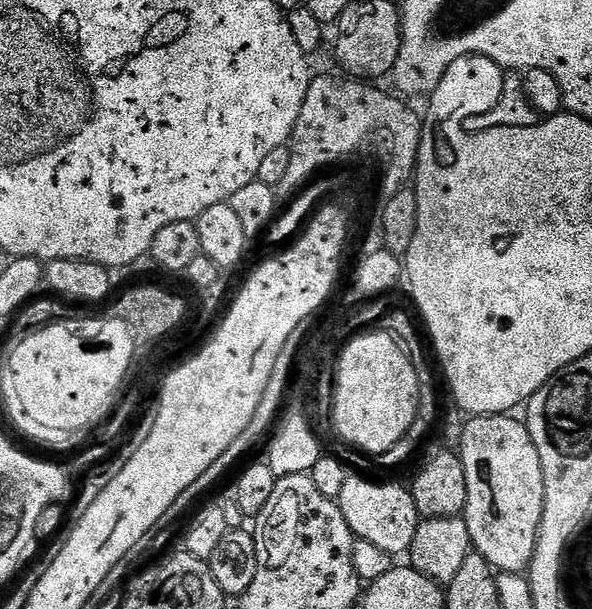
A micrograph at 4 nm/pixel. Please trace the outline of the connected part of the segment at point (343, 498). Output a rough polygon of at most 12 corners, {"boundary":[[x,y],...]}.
{"boundary":[[353,473],[335,502],[354,536],[404,556],[419,516],[412,490]]}

